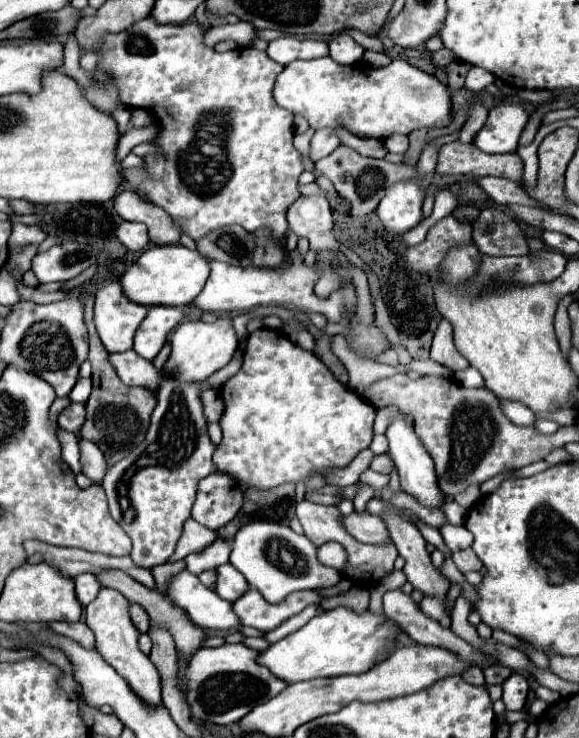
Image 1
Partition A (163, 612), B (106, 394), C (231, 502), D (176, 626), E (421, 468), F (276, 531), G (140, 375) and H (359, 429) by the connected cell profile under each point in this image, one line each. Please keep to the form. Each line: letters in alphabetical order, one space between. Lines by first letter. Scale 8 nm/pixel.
A D
B
C
E
F
G
H

